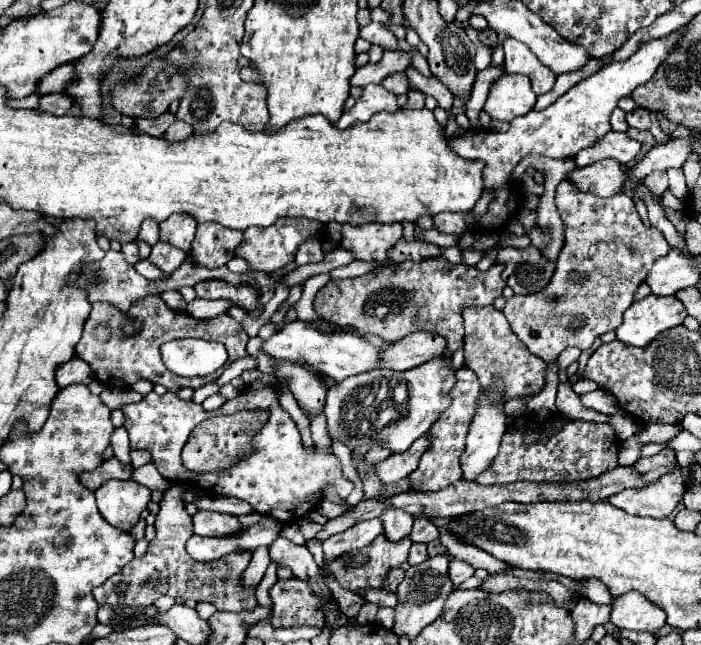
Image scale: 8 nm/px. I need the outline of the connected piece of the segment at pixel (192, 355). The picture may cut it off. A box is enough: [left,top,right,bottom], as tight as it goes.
[162,338,226,378]

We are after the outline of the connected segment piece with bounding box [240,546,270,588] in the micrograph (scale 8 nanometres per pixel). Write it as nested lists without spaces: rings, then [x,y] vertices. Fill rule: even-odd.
[[[264,546],[256,548],[252,552],[252,560],[250,560],[248,568],[244,570],[244,576],[242,576],[242,582],[240,584],[244,584],[244,588],[258,586],[260,580],[262,580],[262,576],[264,576],[264,572],[266,572],[266,568],[268,568],[268,564],[270,564],[268,548],[264,548]]]

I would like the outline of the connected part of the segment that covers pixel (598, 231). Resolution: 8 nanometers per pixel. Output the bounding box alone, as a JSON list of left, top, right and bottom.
[504,180,670,362]

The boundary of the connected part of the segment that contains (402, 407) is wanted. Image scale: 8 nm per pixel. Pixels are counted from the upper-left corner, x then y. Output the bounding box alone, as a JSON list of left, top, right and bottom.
[324,356,456,452]

